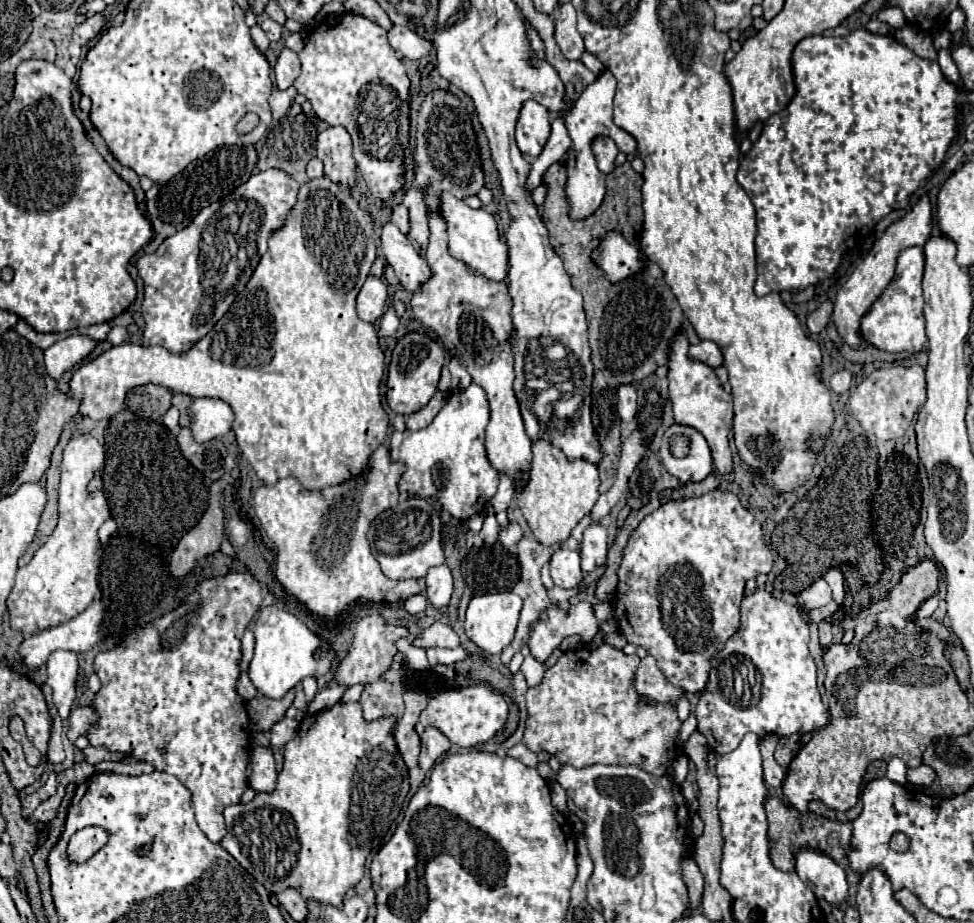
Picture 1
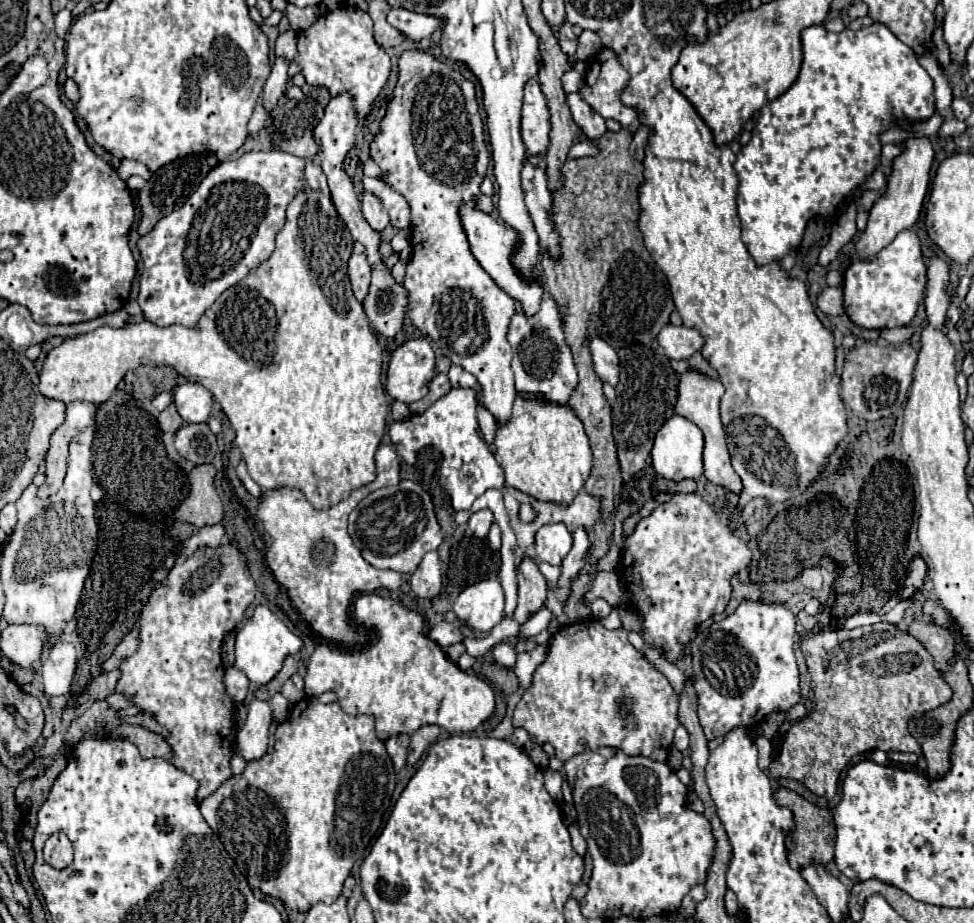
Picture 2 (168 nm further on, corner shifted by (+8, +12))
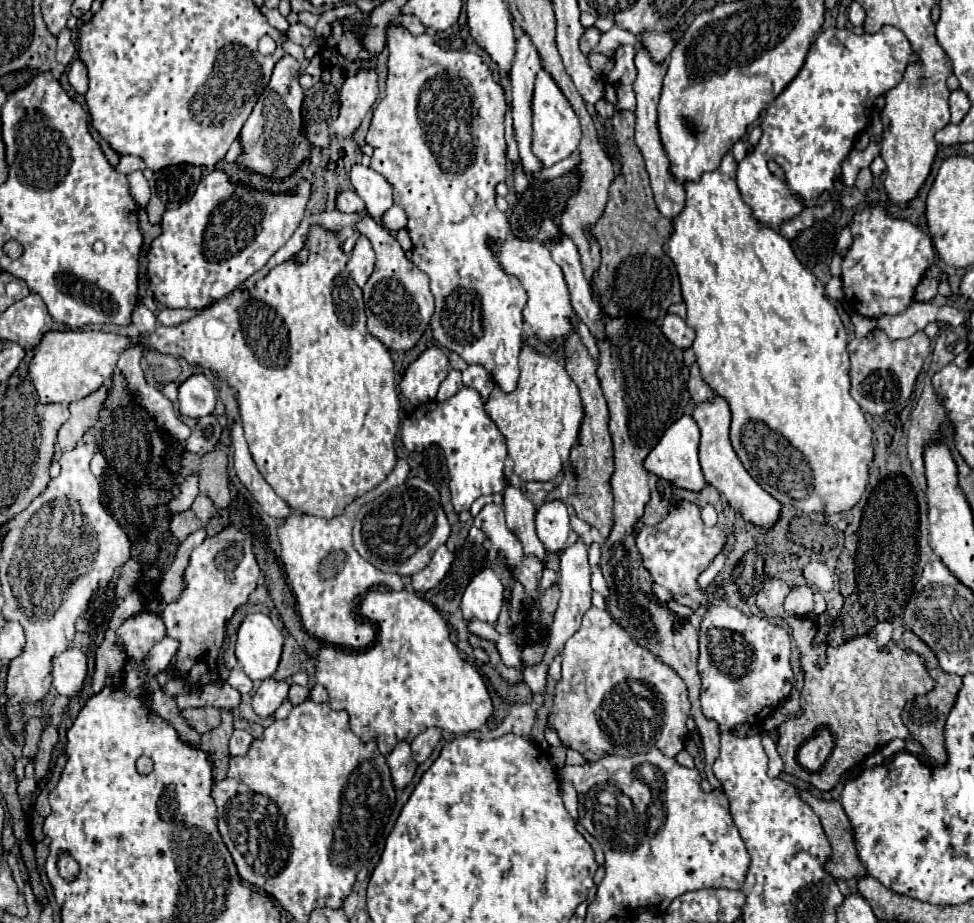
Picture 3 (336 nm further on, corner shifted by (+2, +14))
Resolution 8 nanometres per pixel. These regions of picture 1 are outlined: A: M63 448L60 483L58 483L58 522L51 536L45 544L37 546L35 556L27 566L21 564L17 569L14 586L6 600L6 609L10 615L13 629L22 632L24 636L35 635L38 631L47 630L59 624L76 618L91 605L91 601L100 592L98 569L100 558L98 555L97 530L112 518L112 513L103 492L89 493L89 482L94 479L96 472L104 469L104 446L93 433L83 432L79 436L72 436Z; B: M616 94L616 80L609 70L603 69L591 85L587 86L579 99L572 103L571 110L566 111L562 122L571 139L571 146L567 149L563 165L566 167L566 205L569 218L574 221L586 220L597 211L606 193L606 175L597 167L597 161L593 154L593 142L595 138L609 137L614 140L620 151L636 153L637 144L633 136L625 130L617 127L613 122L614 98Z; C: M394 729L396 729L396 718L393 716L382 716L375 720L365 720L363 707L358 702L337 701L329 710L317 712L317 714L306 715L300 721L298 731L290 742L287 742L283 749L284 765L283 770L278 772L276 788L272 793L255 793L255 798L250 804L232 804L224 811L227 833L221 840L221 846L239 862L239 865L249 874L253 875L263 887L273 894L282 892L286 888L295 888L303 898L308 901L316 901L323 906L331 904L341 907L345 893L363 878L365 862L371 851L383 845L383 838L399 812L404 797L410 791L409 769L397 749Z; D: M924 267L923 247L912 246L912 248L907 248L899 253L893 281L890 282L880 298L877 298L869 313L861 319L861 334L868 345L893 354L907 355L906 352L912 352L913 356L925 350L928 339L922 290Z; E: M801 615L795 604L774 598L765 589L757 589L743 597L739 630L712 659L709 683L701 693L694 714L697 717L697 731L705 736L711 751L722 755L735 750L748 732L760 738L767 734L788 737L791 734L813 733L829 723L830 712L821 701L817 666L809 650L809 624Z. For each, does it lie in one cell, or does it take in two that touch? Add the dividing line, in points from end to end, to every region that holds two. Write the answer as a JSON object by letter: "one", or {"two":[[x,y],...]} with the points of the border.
{"A":"one","B":"one","C":"one","D":"one","E":"one"}

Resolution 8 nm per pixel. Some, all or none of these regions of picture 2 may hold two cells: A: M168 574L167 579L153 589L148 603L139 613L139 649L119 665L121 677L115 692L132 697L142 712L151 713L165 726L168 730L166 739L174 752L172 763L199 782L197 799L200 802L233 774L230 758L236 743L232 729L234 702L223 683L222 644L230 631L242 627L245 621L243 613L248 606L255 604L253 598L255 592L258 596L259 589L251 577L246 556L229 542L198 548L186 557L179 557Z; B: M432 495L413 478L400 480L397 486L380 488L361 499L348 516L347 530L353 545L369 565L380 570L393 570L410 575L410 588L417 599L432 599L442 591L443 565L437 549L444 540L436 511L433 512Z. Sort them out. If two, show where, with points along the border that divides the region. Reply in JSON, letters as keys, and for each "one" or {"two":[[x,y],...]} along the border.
{"A":"one","B":{"two":[[436,551],[430,550],[420,560],[411,575]]}}

